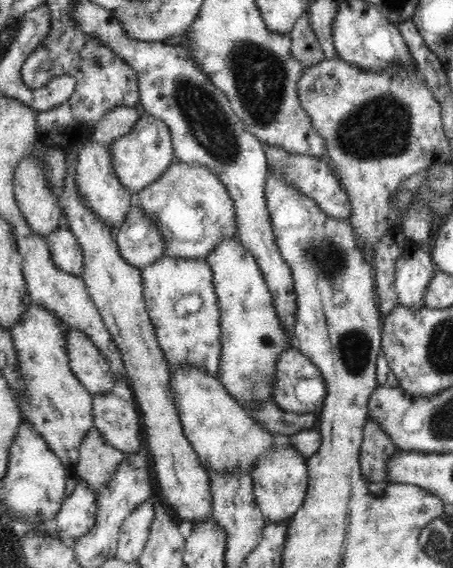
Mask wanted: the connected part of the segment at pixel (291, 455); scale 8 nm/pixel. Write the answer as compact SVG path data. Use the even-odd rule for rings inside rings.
M290 443L284 446L275 444L275 449L267 453L263 459L259 459L255 469L251 471L257 505L263 517L270 523L281 523L285 519L291 519L303 505L309 481L306 461Z

